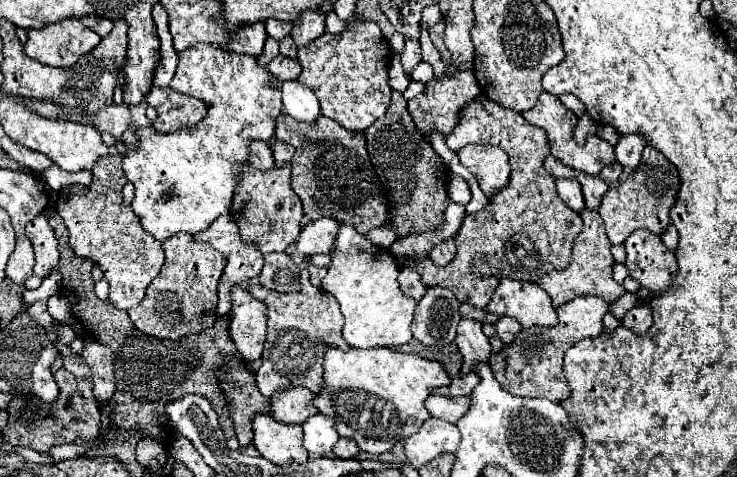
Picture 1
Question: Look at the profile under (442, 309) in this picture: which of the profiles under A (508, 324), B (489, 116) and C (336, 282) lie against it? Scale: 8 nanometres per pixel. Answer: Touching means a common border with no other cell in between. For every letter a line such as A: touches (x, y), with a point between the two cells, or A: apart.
A: apart
B: touches (448, 289)
C: touches (412, 320)

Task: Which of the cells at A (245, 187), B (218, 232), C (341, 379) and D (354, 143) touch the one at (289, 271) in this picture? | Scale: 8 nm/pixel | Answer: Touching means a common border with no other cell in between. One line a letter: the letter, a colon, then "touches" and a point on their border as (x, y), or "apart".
A: touches (274, 252)
B: touches (262, 266)
C: apart
D: apart

